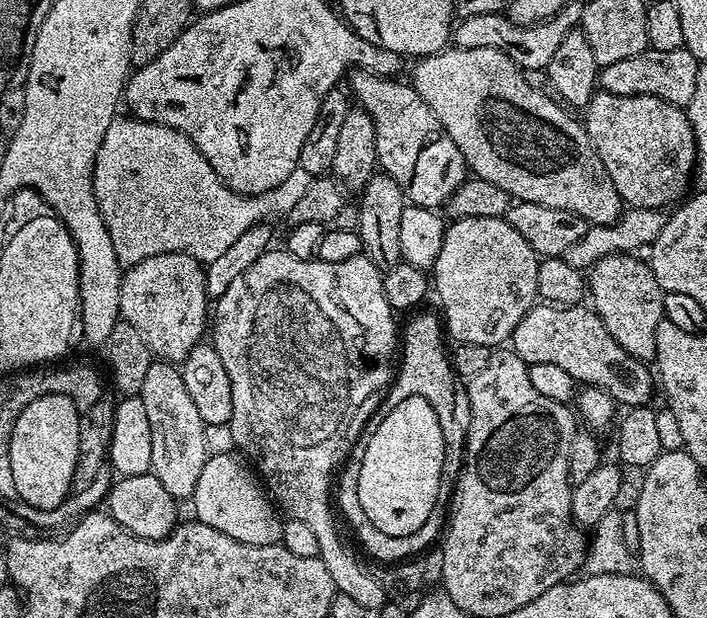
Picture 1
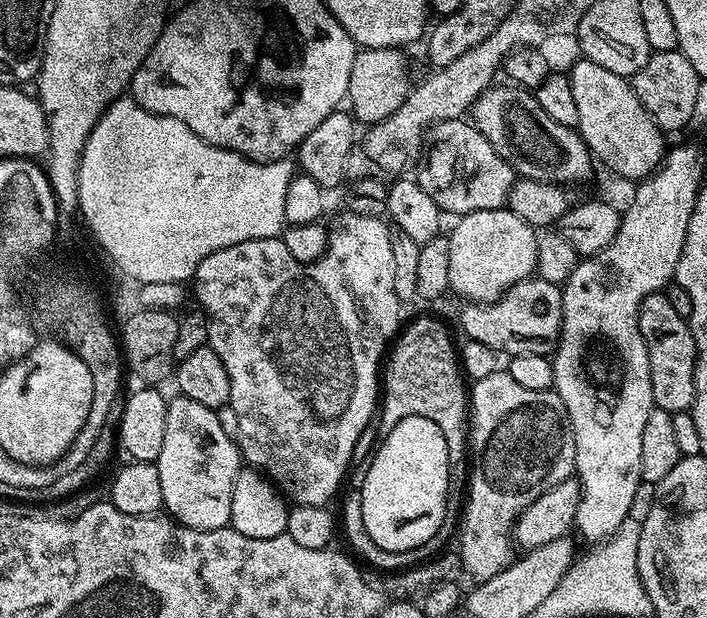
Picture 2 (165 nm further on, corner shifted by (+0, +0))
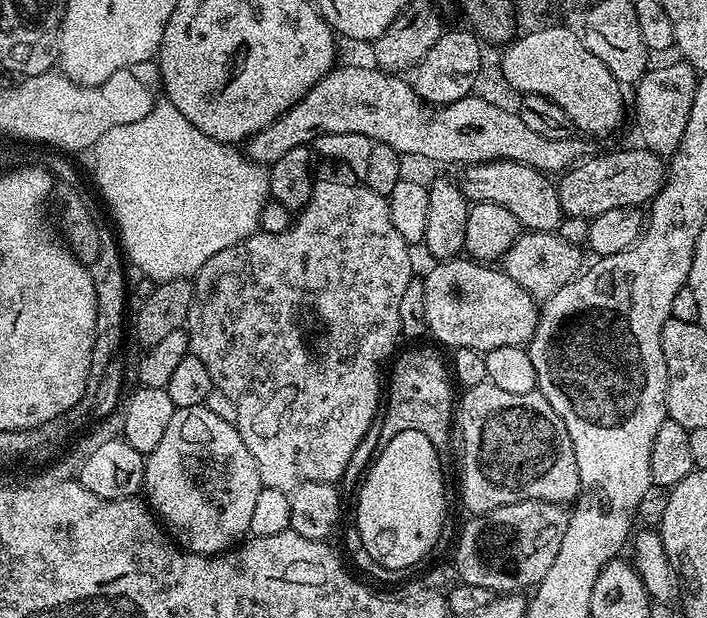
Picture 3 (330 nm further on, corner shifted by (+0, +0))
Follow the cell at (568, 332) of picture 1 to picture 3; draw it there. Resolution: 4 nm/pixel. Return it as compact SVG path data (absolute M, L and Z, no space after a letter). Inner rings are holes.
M471 258L441 260L431 266L428 276L423 277L426 322L437 345L485 353L498 346L524 346L532 339L540 321L537 297L522 290L499 267L485 266Z

